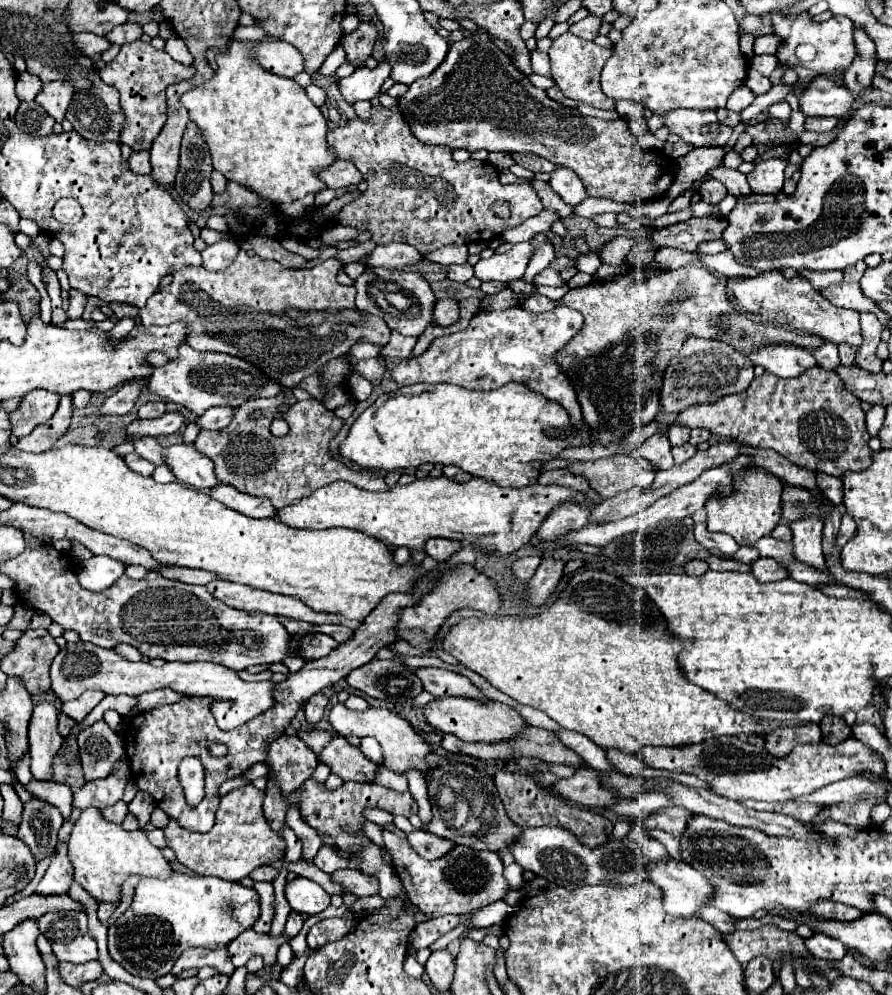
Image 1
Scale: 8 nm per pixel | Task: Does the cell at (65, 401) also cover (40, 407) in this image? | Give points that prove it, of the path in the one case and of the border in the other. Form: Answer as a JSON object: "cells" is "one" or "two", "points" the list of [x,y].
{"cells":"two","points":[[19,439],[29,436],[36,426],[46,423],[54,416],[58,409],[61,395]]}

